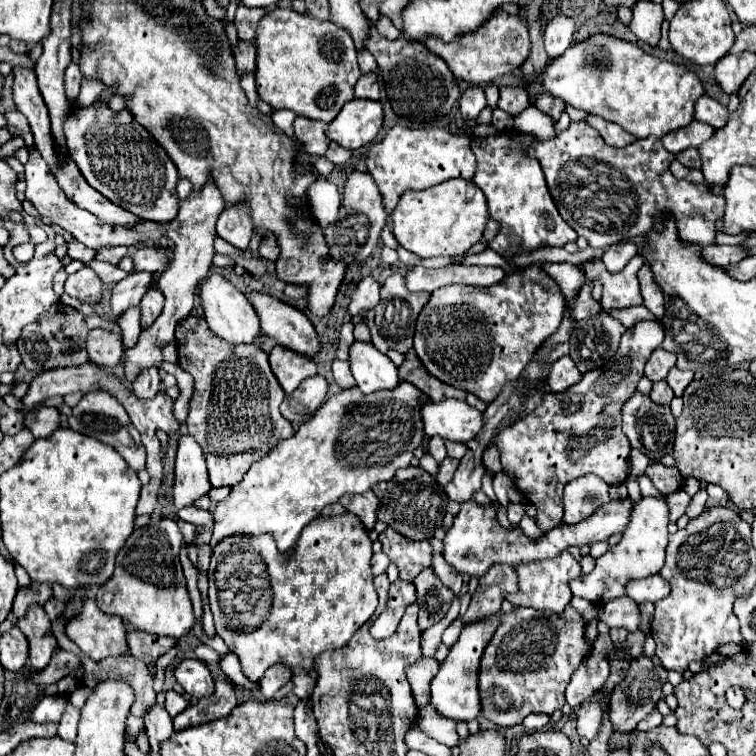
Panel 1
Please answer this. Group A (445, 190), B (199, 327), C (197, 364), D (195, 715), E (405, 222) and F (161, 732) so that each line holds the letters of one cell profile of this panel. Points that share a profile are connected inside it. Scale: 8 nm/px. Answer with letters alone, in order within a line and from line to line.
A E
B C
D
F

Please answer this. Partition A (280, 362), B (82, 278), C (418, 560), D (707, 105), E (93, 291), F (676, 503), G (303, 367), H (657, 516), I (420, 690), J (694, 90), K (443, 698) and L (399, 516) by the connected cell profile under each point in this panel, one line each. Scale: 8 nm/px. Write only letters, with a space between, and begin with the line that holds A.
A G
B E
C
D
F
H
I
J
K
L

